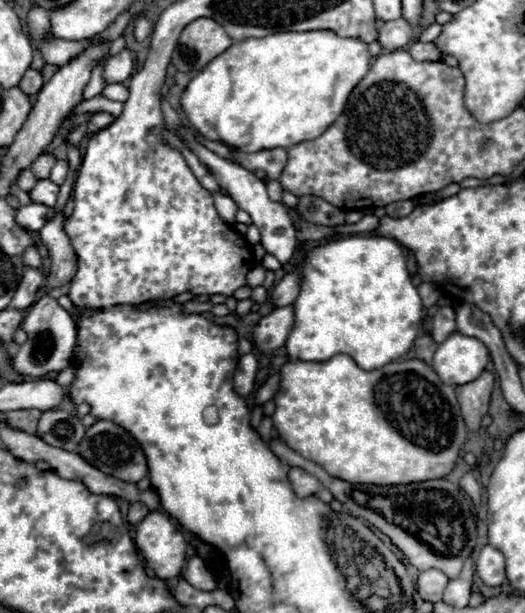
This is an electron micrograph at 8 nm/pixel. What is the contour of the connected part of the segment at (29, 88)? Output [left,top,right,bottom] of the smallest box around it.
[19,70,43,94]

